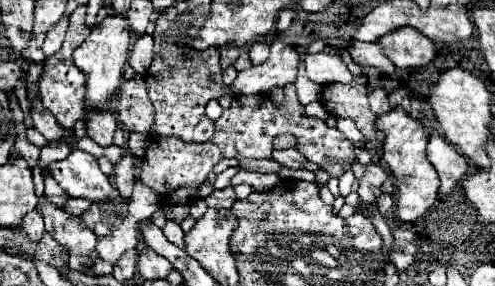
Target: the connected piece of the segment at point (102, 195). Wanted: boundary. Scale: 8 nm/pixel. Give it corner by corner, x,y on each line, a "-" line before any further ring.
74,149
66,159
48,165
50,175
70,197
84,197
90,201
124,203
110,179
100,171
96,159
80,149

